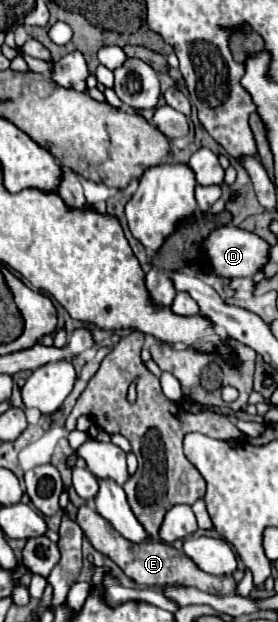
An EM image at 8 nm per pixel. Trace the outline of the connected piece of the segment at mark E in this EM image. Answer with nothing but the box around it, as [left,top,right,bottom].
[76,505,236,595]

